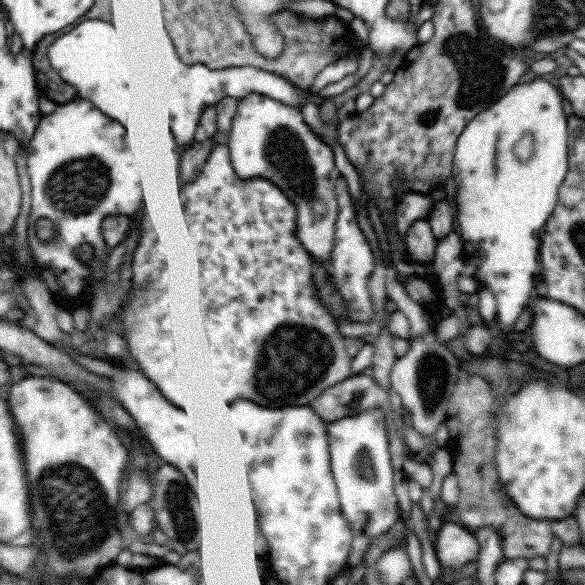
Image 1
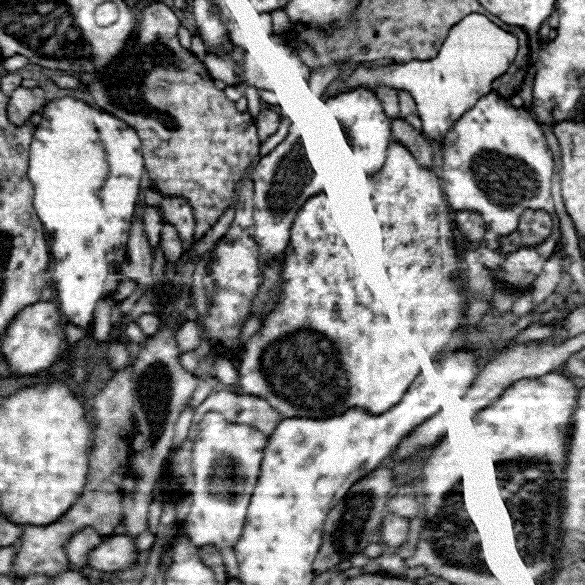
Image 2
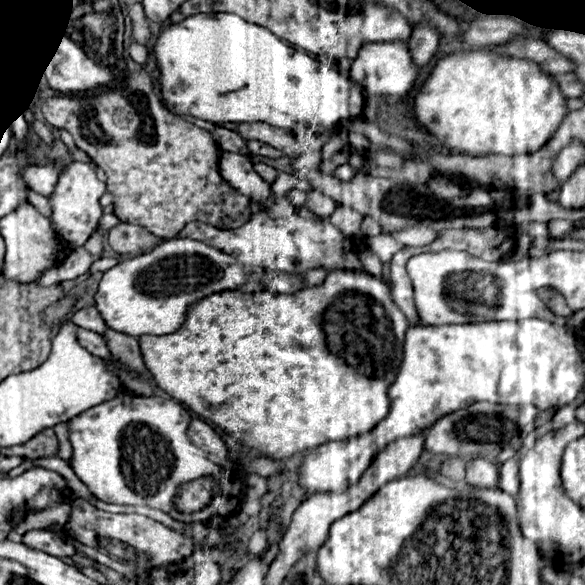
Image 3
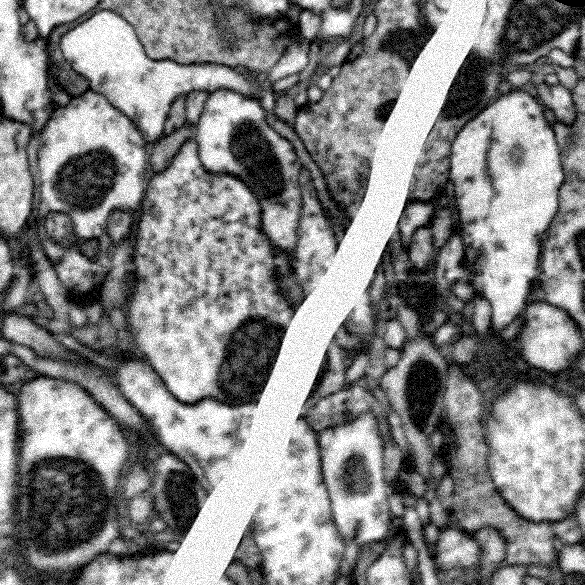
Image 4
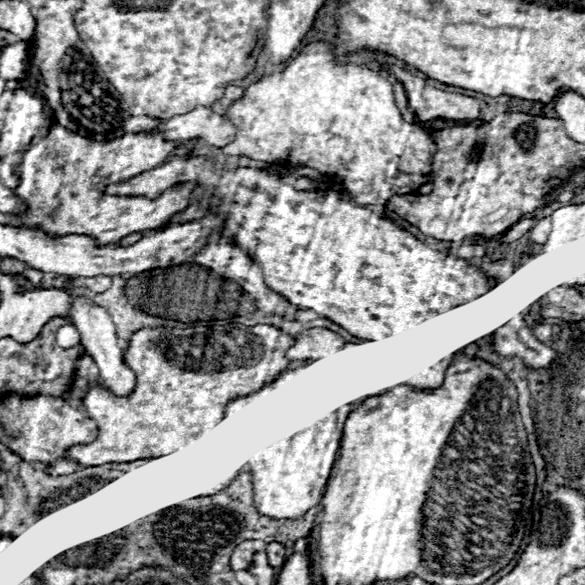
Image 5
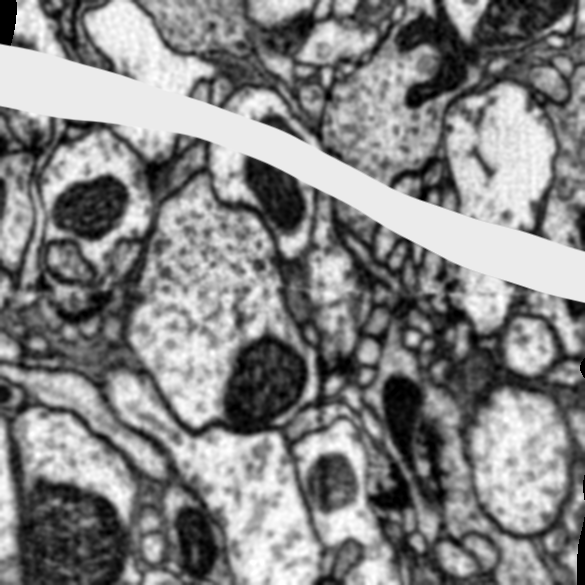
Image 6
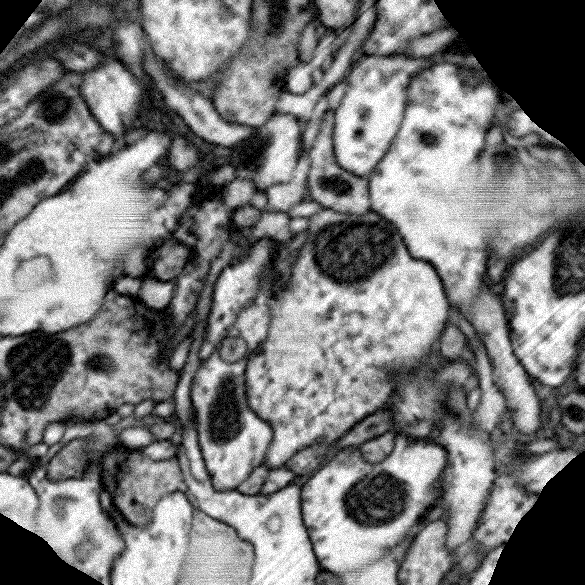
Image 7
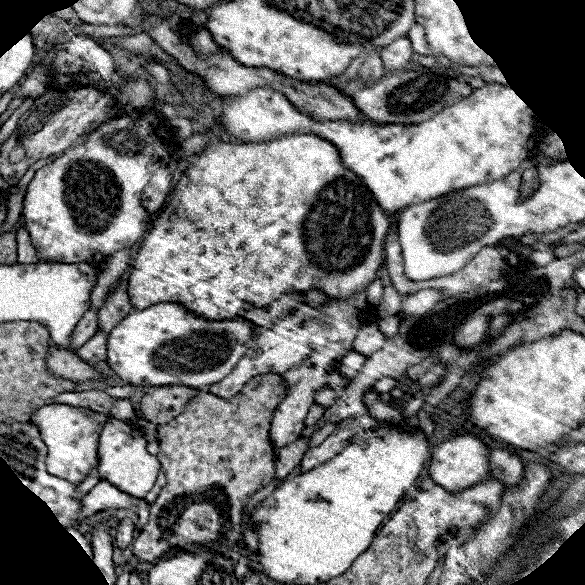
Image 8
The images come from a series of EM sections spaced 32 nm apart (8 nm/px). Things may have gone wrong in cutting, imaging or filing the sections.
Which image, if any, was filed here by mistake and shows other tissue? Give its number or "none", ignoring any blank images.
5

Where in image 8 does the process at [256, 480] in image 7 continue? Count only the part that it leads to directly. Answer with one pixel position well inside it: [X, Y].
[95, 350]

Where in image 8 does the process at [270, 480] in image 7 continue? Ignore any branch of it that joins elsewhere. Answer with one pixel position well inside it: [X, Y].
[89, 325]

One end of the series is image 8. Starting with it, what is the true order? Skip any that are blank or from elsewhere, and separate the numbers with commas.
8, 3, 6, 2, 4, 1, 7

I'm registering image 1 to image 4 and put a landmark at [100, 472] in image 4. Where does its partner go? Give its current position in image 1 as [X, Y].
[103, 481]

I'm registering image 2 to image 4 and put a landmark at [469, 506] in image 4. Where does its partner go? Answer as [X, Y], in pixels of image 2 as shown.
[106, 511]

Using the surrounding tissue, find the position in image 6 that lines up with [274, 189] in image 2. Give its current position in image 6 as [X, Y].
[293, 198]

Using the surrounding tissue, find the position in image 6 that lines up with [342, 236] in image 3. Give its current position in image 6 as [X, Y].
[351, 351]

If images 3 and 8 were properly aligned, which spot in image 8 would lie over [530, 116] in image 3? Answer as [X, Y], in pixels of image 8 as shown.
[578, 363]

